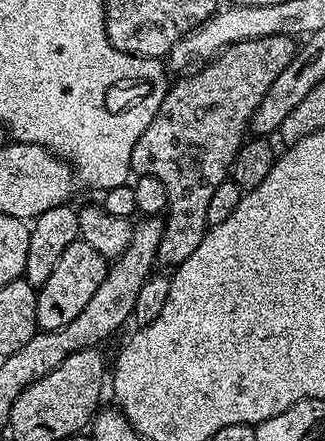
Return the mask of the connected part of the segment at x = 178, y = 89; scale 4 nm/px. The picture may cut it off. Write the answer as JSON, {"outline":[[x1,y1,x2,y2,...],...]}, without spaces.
{"outline":[[262,36,258,40,235,42,234,45,226,47,217,57,205,62,203,66,177,77,180,79,177,82,175,79,169,85,168,93,165,94,162,104,156,110,150,128,146,128,146,132,142,132,142,136,138,136,138,144,134,144,134,156,132,157,132,168,137,175,149,174,150,176,154,176,158,180,162,180,162,184,166,184,166,188,168,189,168,208,163,215,164,231,162,232,162,244,158,244,158,256,156,257,157,263,161,267,168,266,164,268,175,268,181,266,197,250,198,244,202,244,206,229,206,207,210,204,211,198,214,197,214,188,218,188,218,184,222,184,229,177,234,156,249,133,252,113,258,108,258,104,262,104,262,100,266,96,270,84,274,84,274,80,278,77,278,72,282,72,282,68,286,68,286,64,292,62,297,49,297,43,286,36]]}

